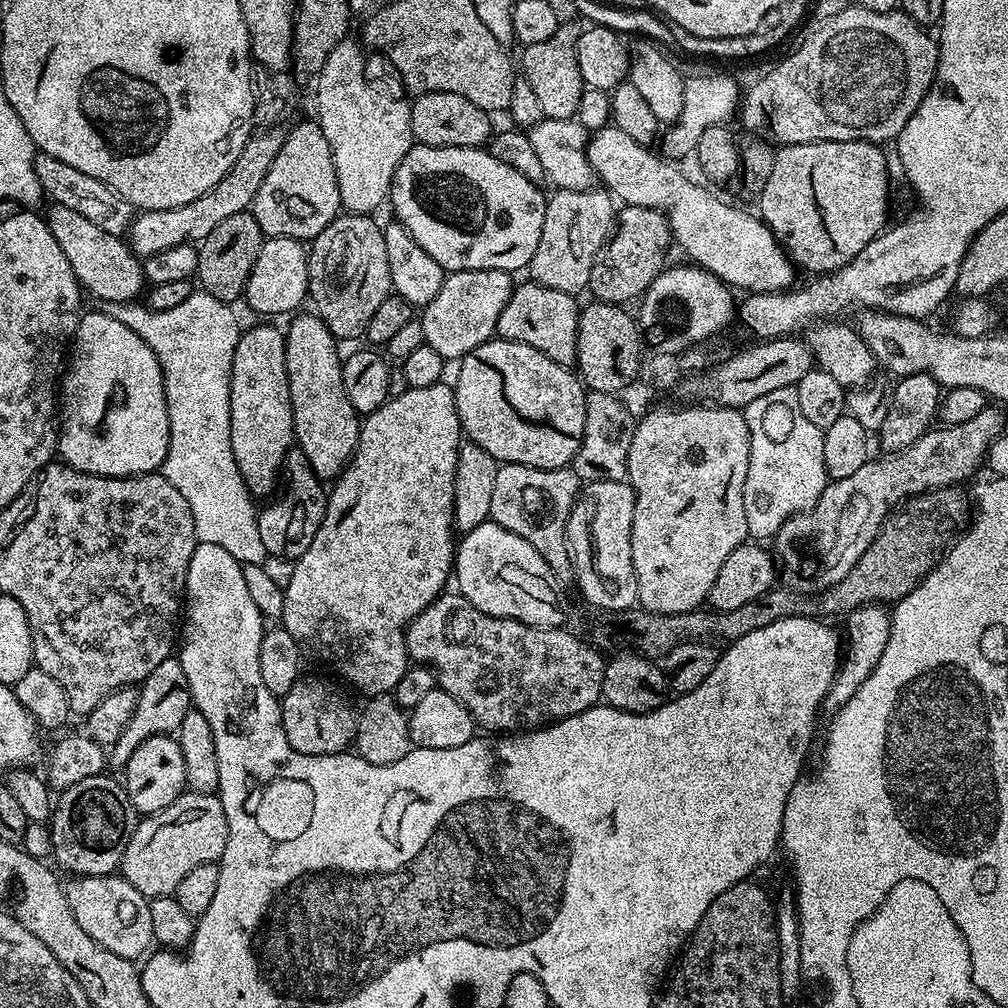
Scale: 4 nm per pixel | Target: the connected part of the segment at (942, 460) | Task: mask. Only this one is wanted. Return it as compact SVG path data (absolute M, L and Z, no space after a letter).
M989 406L982 410L970 422L958 422L958 426L944 426L937 430L929 430L924 433L918 442L914 442L908 448L893 451L885 460L870 458L866 466L861 466L857 472L850 474L850 478L838 478L829 480L828 485L822 490L818 502L814 502L812 508L805 512L794 514L778 529L774 537L774 559L778 565L779 575L782 577L783 587L791 588L801 594L819 594L826 589L842 582L850 570L866 554L866 550L874 542L874 538L880 533L880 525L892 515L894 509L903 504L912 496L920 492L932 492L936 488L950 488L963 485L963 480L968 480L988 455L988 448L1000 435L1006 432L1004 416L1001 409Z

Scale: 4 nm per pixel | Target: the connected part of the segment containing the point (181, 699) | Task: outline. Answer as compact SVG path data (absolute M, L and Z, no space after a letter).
M170 658L166 662L160 663L152 673L150 673L143 684L138 688L138 706L134 706L134 714L130 722L126 722L126 730L118 738L116 744L110 748L110 764L116 767L116 770L123 769L127 764L130 754L146 742L146 738L155 736L172 736L179 732L182 726L182 718L192 708L192 695L186 682L186 670L182 670L179 659Z

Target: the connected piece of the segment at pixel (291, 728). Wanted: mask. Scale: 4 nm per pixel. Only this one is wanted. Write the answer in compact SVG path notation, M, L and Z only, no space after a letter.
M301 678L280 700L282 726L294 750L311 756L325 756L345 751L356 738L357 713L335 692L320 680Z

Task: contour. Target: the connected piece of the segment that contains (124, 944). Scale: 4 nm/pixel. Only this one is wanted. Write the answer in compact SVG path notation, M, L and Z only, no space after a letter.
M77 876L69 881L66 891L70 910L74 910L78 926L82 926L82 930L86 930L94 942L130 961L135 961L136 956L143 957L153 947L149 897L134 890L134 886L130 886L130 882L126 882L123 876Z

